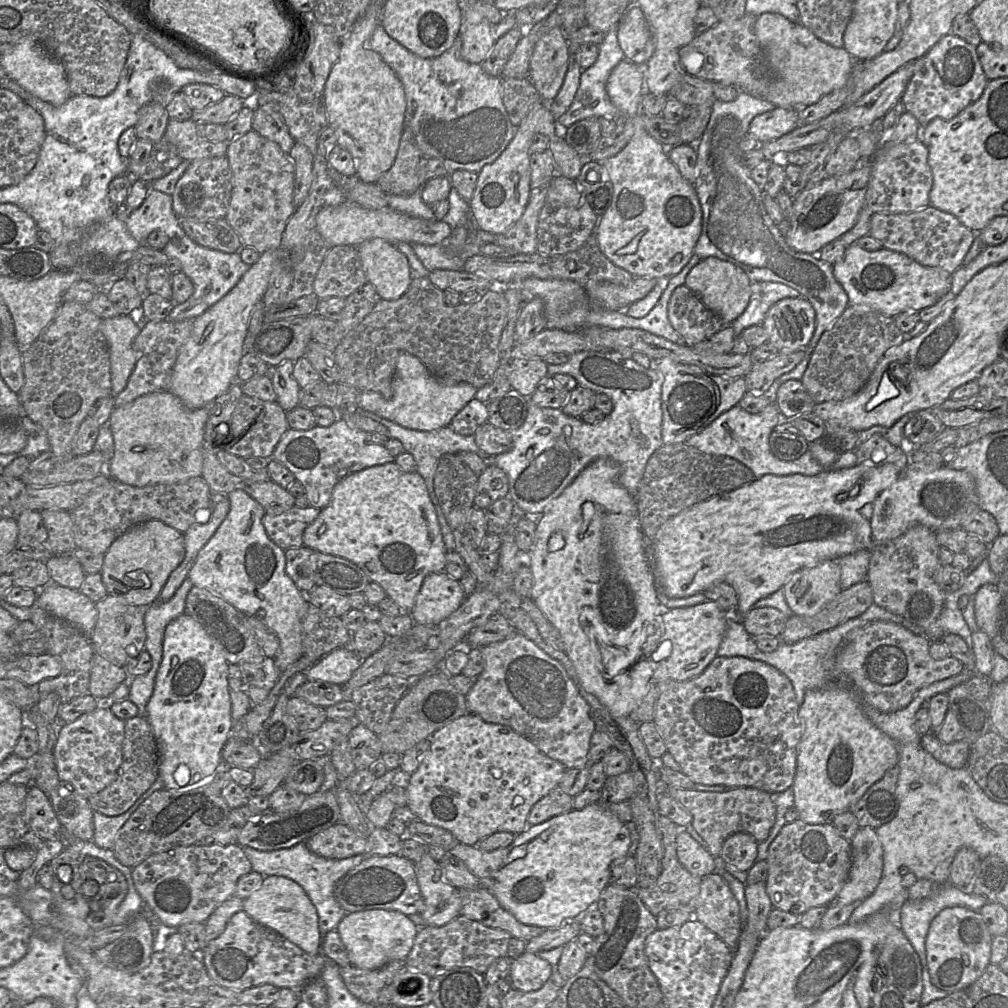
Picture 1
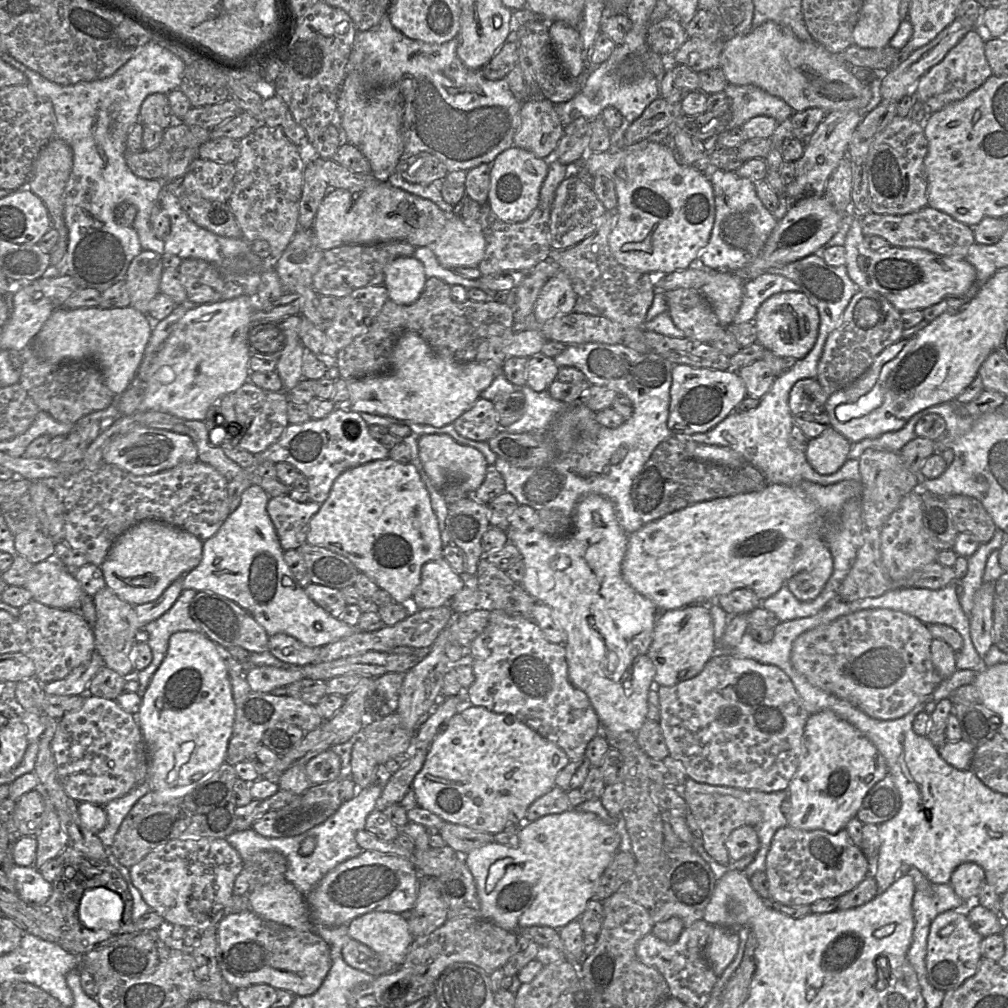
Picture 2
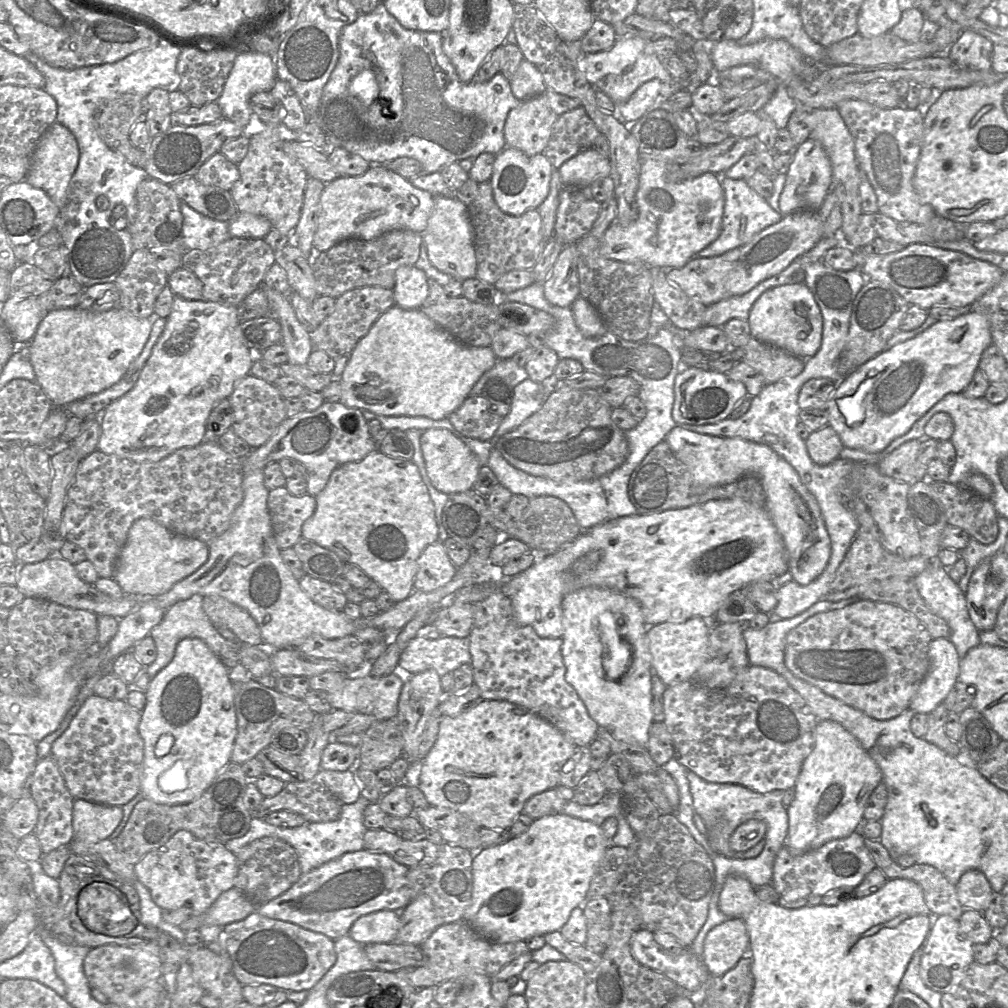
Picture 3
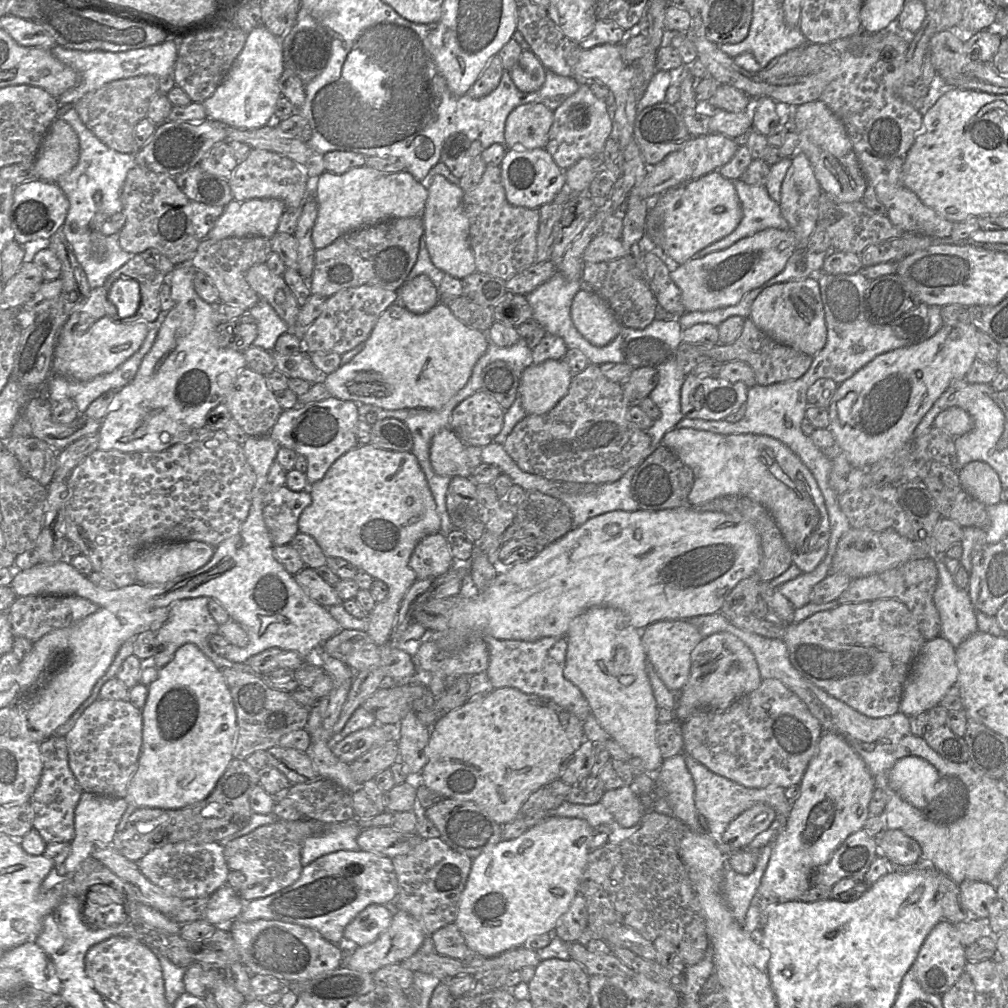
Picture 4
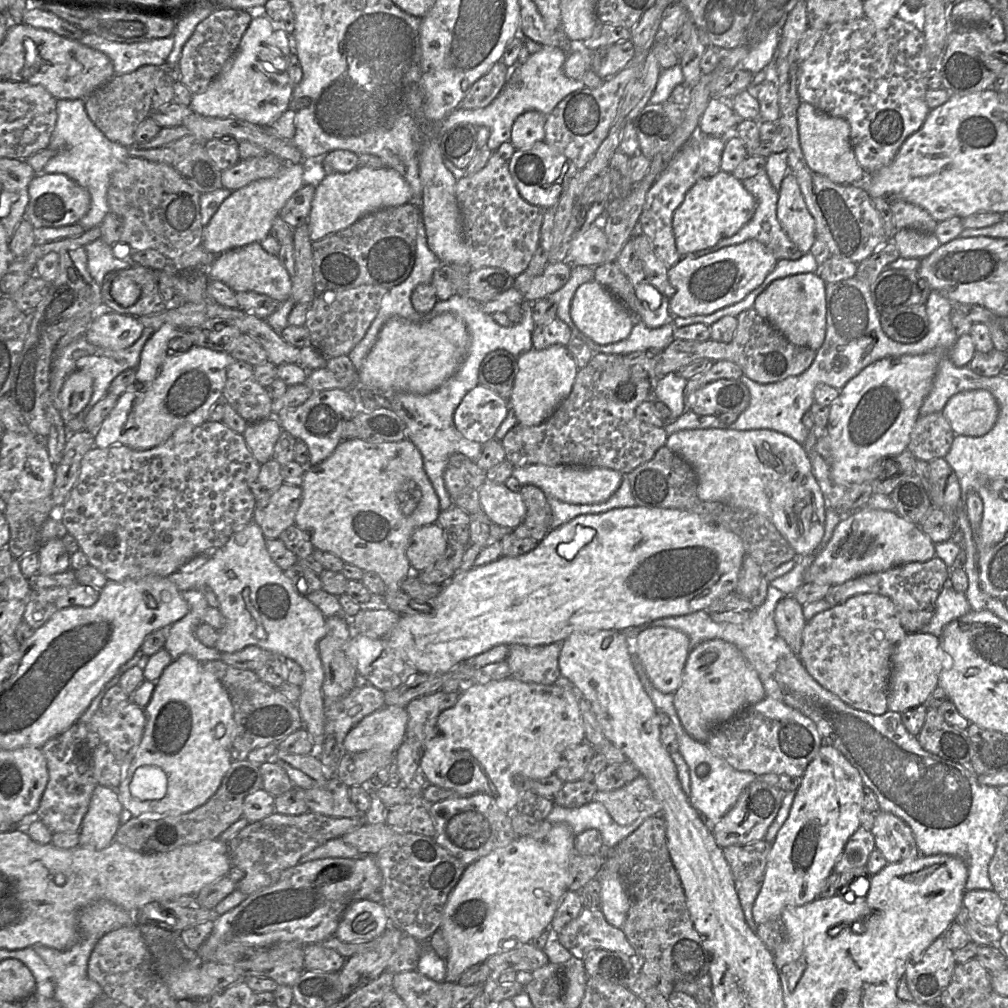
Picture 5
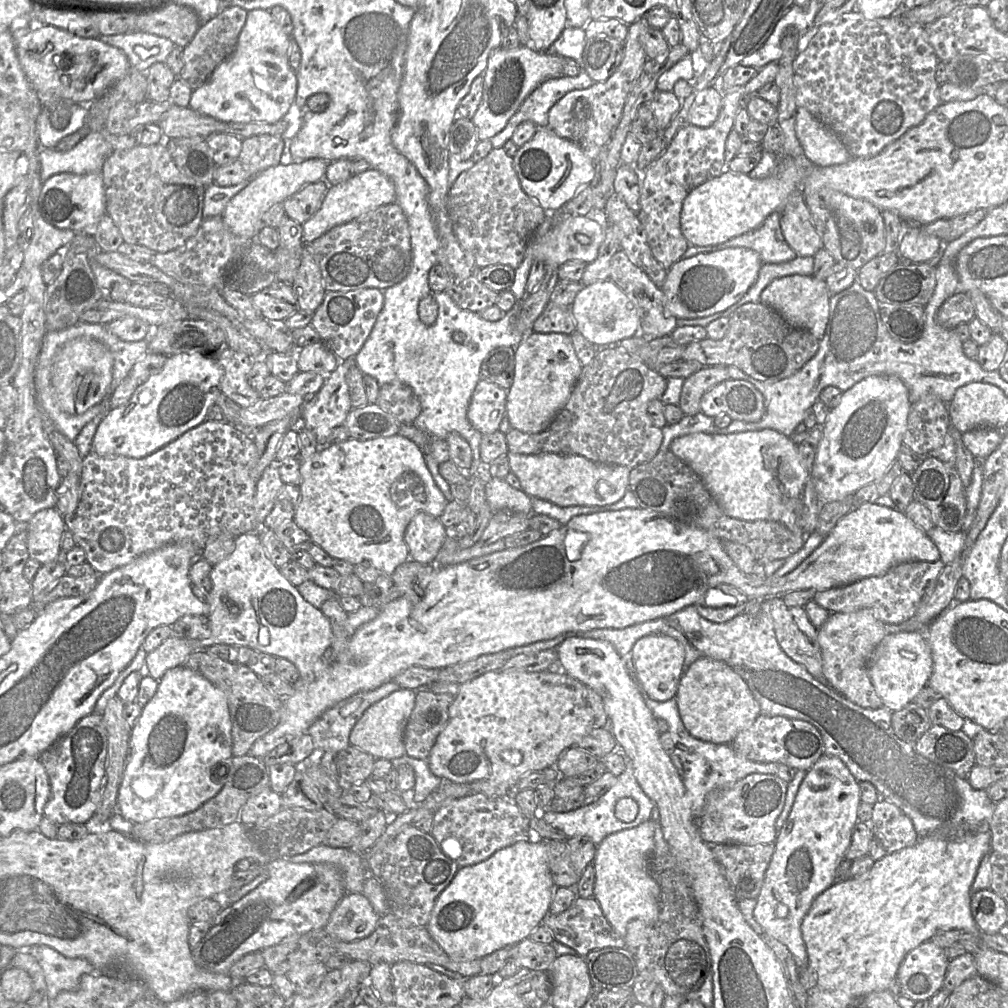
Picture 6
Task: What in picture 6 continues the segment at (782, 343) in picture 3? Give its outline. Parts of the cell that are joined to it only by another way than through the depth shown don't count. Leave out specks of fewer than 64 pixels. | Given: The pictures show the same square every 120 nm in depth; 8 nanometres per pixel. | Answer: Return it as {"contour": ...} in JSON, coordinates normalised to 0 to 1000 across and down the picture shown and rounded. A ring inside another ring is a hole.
{"contour":[[[785,273],[767,278],[754,293],[754,301],[771,309],[785,323],[797,326],[813,338],[822,316],[823,292],[818,279],[807,274]]]}

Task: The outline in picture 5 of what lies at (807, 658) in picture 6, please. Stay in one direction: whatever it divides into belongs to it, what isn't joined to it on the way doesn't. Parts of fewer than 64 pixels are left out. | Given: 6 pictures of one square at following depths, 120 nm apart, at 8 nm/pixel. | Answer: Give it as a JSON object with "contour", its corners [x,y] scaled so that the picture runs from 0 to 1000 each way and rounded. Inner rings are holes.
{"contour":[[[779,591],[770,600],[768,615],[773,629],[786,647],[792,651],[801,618],[797,610],[797,600],[793,599],[787,591]]]}

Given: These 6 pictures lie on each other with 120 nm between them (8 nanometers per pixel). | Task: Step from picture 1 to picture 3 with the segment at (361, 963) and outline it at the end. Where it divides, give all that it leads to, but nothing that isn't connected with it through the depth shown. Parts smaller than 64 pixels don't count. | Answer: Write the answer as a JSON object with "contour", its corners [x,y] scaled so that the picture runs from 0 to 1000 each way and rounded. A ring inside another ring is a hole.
{"contour":[[[377,903],[358,909],[346,922],[345,928],[353,935],[385,937],[393,932],[397,911],[392,903]]]}

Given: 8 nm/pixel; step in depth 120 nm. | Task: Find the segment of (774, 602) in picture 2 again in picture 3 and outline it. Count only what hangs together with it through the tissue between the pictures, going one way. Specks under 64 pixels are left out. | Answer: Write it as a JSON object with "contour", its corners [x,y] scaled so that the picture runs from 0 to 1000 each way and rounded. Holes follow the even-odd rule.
{"contour":[[[810,574],[800,581],[789,576],[780,578],[770,586],[771,600],[767,608],[775,614],[791,611],[816,593],[821,579]]]}

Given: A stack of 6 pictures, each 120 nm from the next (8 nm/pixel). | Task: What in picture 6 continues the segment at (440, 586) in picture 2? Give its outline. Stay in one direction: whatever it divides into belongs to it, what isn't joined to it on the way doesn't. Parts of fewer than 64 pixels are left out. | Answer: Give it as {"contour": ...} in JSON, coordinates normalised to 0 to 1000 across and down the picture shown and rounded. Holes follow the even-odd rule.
{"contour":[[[415,508],[402,527],[407,555],[418,560],[429,560],[443,533],[443,525],[436,514]]]}

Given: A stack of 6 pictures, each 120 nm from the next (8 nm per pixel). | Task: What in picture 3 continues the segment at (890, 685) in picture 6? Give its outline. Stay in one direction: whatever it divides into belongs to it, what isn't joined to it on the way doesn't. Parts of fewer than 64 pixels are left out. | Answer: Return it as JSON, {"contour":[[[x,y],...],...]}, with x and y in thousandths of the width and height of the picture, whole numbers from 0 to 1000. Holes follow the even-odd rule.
{"contour":[[[940,633],[925,634],[921,652],[922,666],[901,700],[908,707],[925,706],[951,675],[953,654]]]}

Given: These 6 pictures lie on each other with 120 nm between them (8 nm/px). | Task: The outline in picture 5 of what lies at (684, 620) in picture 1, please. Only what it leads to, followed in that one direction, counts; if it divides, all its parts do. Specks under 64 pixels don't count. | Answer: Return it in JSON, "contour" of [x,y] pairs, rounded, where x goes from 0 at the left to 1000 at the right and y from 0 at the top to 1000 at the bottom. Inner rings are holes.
{"contour":[[[642,622],[630,632],[627,642],[651,684],[664,688],[674,683],[681,655],[686,646],[686,638],[680,628],[665,622]]]}

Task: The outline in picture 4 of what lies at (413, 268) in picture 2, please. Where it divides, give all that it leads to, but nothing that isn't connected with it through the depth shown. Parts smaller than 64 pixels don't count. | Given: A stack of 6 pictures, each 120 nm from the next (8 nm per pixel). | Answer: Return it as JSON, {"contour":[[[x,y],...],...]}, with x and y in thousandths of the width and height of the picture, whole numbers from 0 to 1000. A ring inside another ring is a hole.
{"contour":[[[424,273],[403,278],[394,288],[397,301],[411,312],[420,312],[437,300],[434,284]]]}

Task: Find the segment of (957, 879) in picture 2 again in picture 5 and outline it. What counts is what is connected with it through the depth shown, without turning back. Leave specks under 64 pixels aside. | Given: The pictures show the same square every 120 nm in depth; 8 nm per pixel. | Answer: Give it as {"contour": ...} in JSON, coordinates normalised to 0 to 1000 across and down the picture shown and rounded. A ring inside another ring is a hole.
{"contour":[[[962,883],[955,889],[955,899],[975,920],[988,919],[995,894],[986,883]]]}

